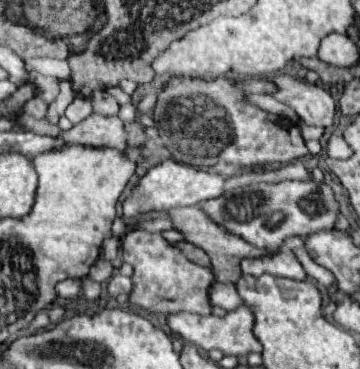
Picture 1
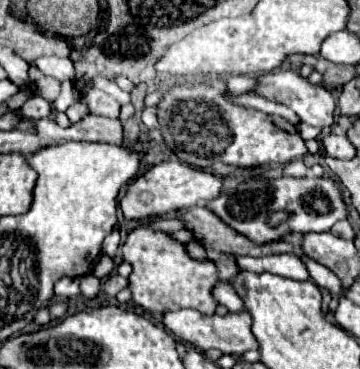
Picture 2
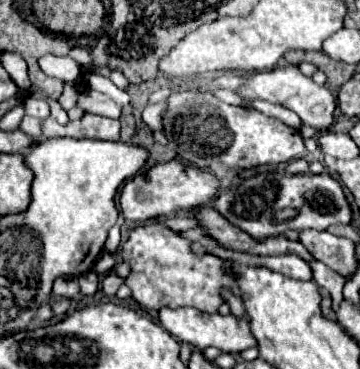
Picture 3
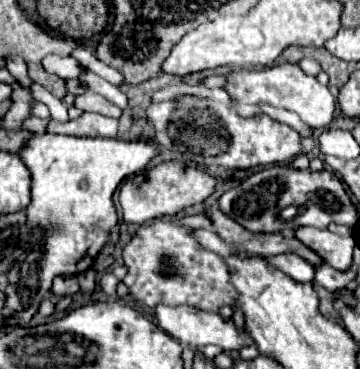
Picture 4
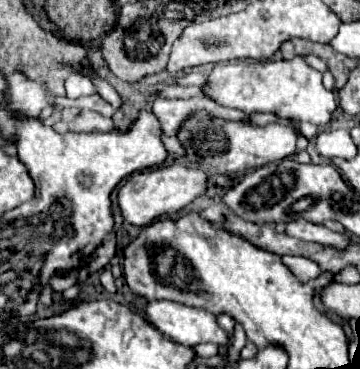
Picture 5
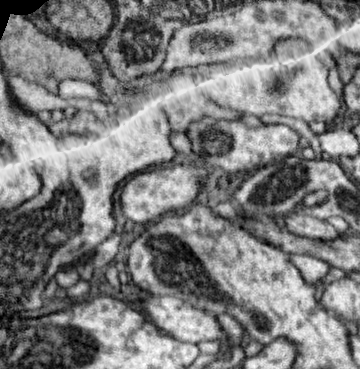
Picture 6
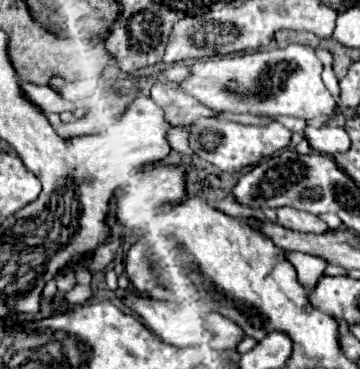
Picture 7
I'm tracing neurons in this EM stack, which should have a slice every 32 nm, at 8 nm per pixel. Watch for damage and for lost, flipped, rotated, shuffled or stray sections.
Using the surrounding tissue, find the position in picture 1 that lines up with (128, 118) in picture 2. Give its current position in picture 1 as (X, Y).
(128, 118)

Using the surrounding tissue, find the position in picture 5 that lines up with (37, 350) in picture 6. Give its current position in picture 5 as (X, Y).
(33, 352)

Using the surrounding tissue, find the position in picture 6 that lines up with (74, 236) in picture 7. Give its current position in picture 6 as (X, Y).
(76, 229)

